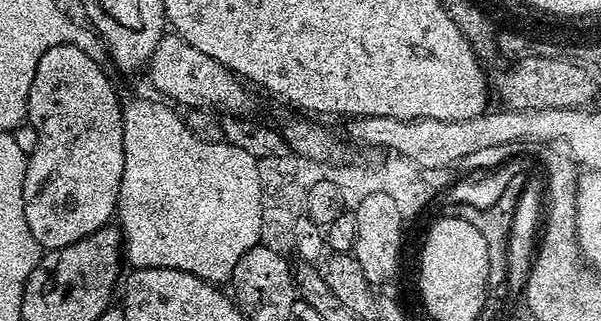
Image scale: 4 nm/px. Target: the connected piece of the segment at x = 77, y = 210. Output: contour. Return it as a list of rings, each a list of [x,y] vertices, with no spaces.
[[[74,43],[54,45],[42,53],[28,94],[27,122],[38,133],[38,149],[28,156],[24,178],[26,225],[41,249],[56,251],[82,241],[90,233],[109,226],[116,215],[124,164],[124,112],[105,68]]]

